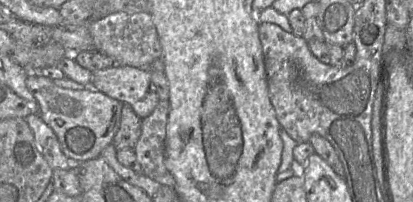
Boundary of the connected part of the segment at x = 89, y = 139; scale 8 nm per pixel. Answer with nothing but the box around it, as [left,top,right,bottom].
[26,74,121,164]

